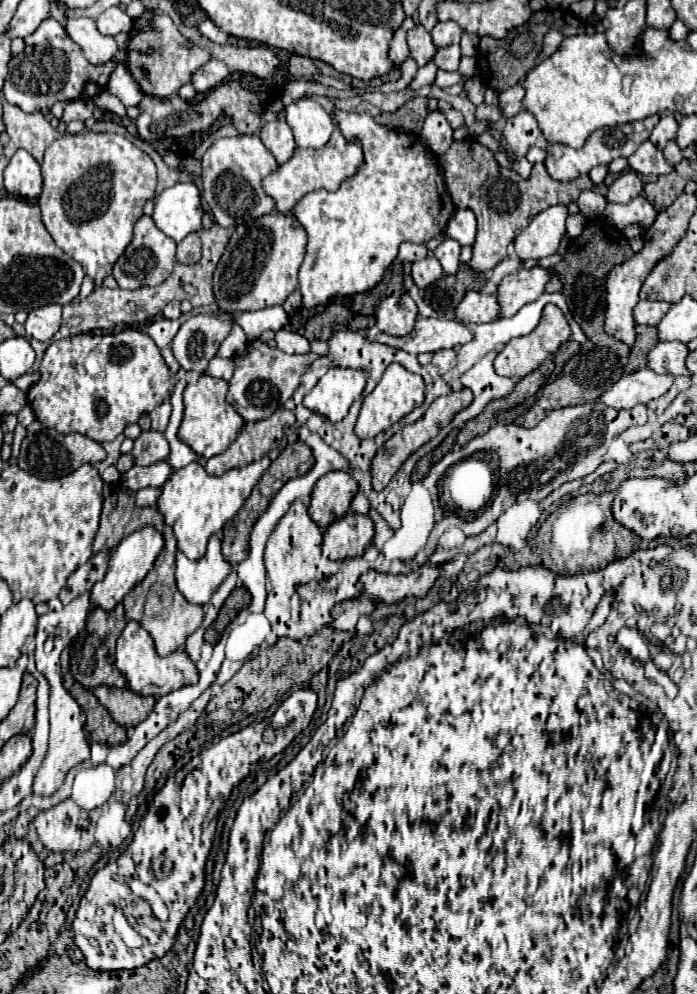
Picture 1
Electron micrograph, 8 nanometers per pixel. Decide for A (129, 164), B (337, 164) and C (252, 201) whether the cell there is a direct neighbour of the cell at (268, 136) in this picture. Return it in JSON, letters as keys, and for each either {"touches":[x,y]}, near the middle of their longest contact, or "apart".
{"A":"apart","B":{"touches":[290,158]},"C":{"touches":[267,149]}}

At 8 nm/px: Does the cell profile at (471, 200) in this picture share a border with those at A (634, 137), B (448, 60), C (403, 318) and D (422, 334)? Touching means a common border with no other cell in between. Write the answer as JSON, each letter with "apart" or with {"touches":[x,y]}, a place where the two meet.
{"A":{"touches":[545,168]},"B":"apart","C":"apart","D":"apart"}

